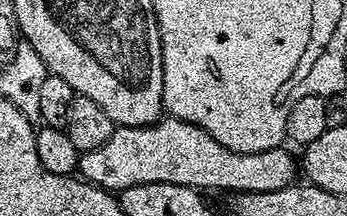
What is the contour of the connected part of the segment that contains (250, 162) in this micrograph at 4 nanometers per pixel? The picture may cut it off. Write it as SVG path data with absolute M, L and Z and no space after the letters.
M162 117L157 122L149 123L145 127L114 126L111 138L104 145L99 145L99 149L91 149L82 154L79 164L79 175L85 182L94 183L96 187L101 187L110 193L120 193L123 189L131 189L131 185L151 185L152 183L170 183L171 185L183 185L184 187L195 187L198 189L210 187L213 191L229 191L228 193L236 193L238 195L243 193L271 193L272 191L278 191L290 186L296 180L293 178L299 175L298 160L296 158L292 159L289 156L288 149L290 150L288 146L282 145L280 147L272 147L266 151L260 151L259 153L239 153L238 151L227 149L227 145L219 145L219 141L215 141L215 137L211 137L211 133L207 133L202 127L196 127L194 123L188 123L182 119L174 119L172 117Z

